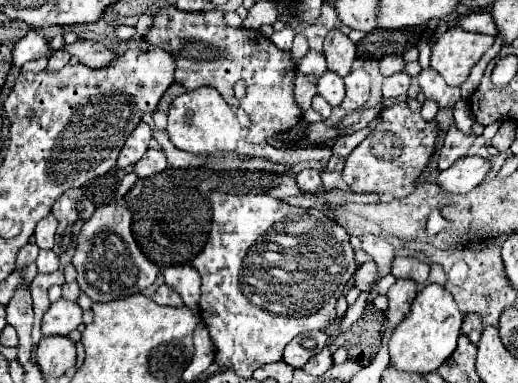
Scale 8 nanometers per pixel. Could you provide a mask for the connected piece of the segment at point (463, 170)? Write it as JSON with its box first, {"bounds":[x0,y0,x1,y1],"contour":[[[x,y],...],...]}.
{"bounds":[438,156,490,194],"contour":[[[462,156],[448,170],[442,170],[438,176],[438,184],[452,194],[464,194],[474,190],[484,182],[490,172],[490,162],[480,156]]]}

